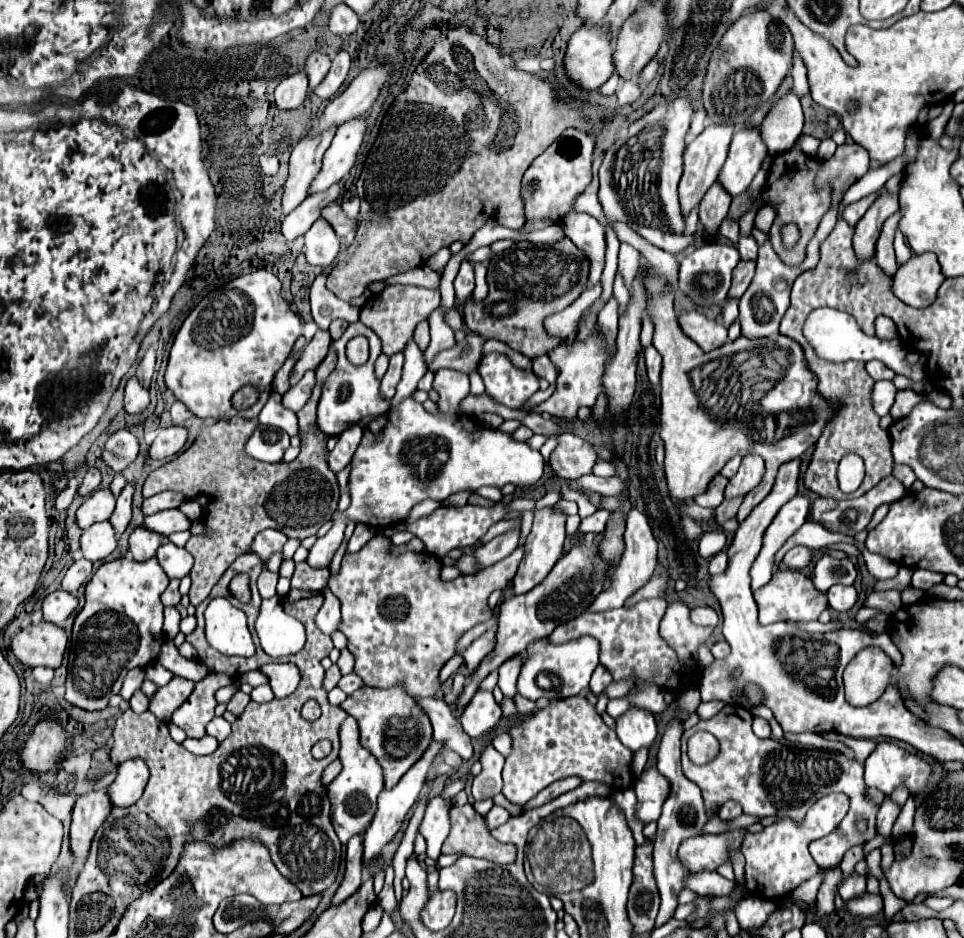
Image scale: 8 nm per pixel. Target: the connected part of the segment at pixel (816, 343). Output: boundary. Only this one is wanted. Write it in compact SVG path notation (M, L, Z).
M821 307L821 309L815 309L807 321L805 321L805 337L807 341L815 347L817 355L823 357L823 359L829 359L829 361L848 361L848 360L860 360L871 361L871 359L879 359L883 361L887 367L891 367L895 373L901 373L901 375L907 375L909 379L913 381L919 381L925 377L925 363L919 361L915 365L909 365L905 361L905 353L907 353L907 347L899 341L899 339L893 339L893 341L881 341L876 336L867 336L856 324L854 317L843 313L843 311L837 311L837 309L827 309L827 307Z

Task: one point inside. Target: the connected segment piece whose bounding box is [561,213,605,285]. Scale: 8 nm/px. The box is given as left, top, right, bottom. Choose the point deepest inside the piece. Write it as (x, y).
(585, 231)

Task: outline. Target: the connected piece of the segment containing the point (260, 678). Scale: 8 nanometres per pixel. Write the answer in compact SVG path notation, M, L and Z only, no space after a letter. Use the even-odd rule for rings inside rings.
M249 671L249 673L243 673L243 675L239 677L239 681L241 681L241 683L249 683L251 687L257 687L257 685L267 683L267 677L265 677L261 671Z

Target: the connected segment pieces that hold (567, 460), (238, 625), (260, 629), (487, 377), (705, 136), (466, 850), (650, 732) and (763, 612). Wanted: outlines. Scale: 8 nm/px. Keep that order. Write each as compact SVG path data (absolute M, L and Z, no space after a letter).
M567 431L557 435L557 447L549 459L559 477L579 479L591 473L597 463L597 453L587 441Z
M215 597L205 611L207 641L223 655L253 657L255 645L247 629L247 617L225 597Z
M279 595L263 599L261 613L255 621L255 629L263 651L274 658L295 654L305 645L303 625L287 613L283 613Z
M501 353L483 355L479 373L485 381L485 391L511 409L519 409L539 389L539 379L533 371L513 367Z
M711 125L711 127L705 127L703 133L699 133L697 139L687 145L685 169L683 169L683 177L679 183L679 201L681 201L683 215L687 215L691 209L695 209L699 205L705 191L719 177L719 171L721 171L721 167L727 159L727 153L729 153L731 137L733 137L733 125Z
M467 803L461 809L451 807L449 811L451 831L443 843L443 853L461 853L471 857L483 857L495 863L513 863L515 847L497 843L485 827L481 815L475 813L473 805Z
M631 707L617 719L617 737L631 751L651 747L657 739L657 723L649 711Z
M779 569L773 579L757 589L755 601L759 607L759 623L769 625L777 621L817 621L823 609L827 609L827 597L813 589L813 583L809 577L805 577L801 571L789 571L789 569Z

